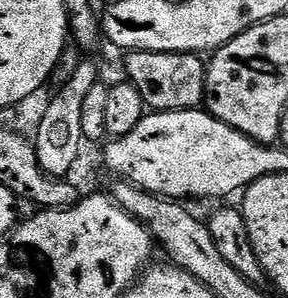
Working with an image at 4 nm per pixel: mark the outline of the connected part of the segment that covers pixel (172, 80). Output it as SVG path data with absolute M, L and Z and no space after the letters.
M130 52L124 57L128 83L134 84L143 94L146 109L155 112L186 112L189 108L200 109L205 99L206 61L192 52Z

